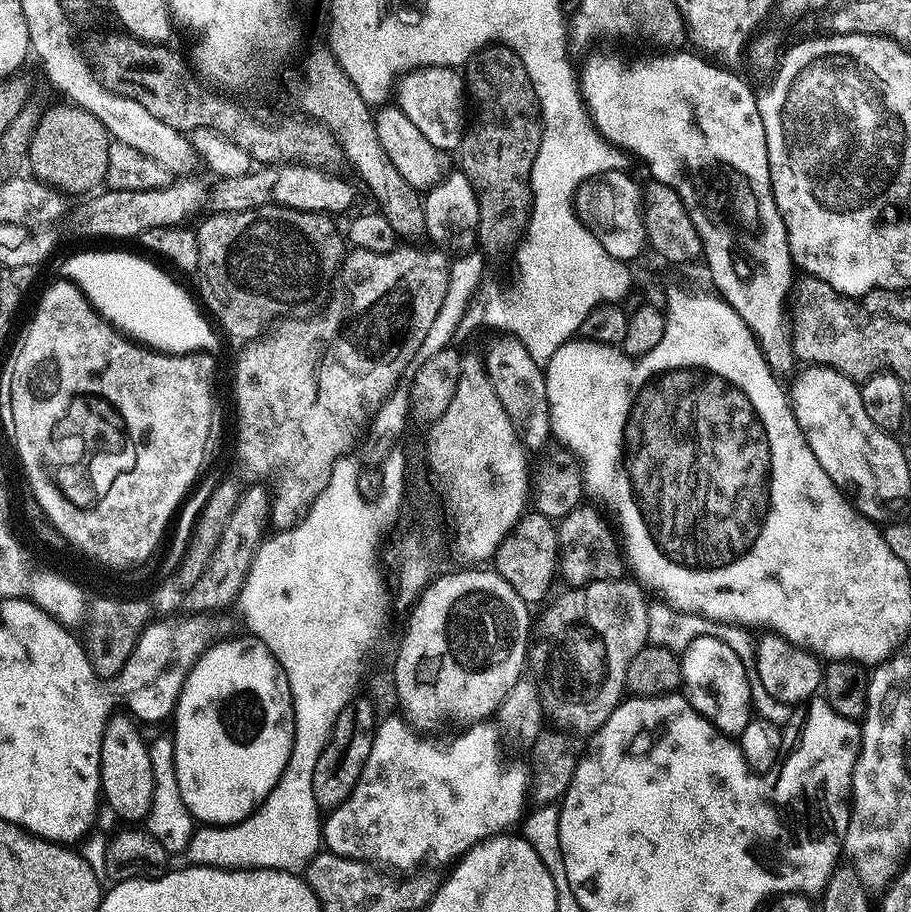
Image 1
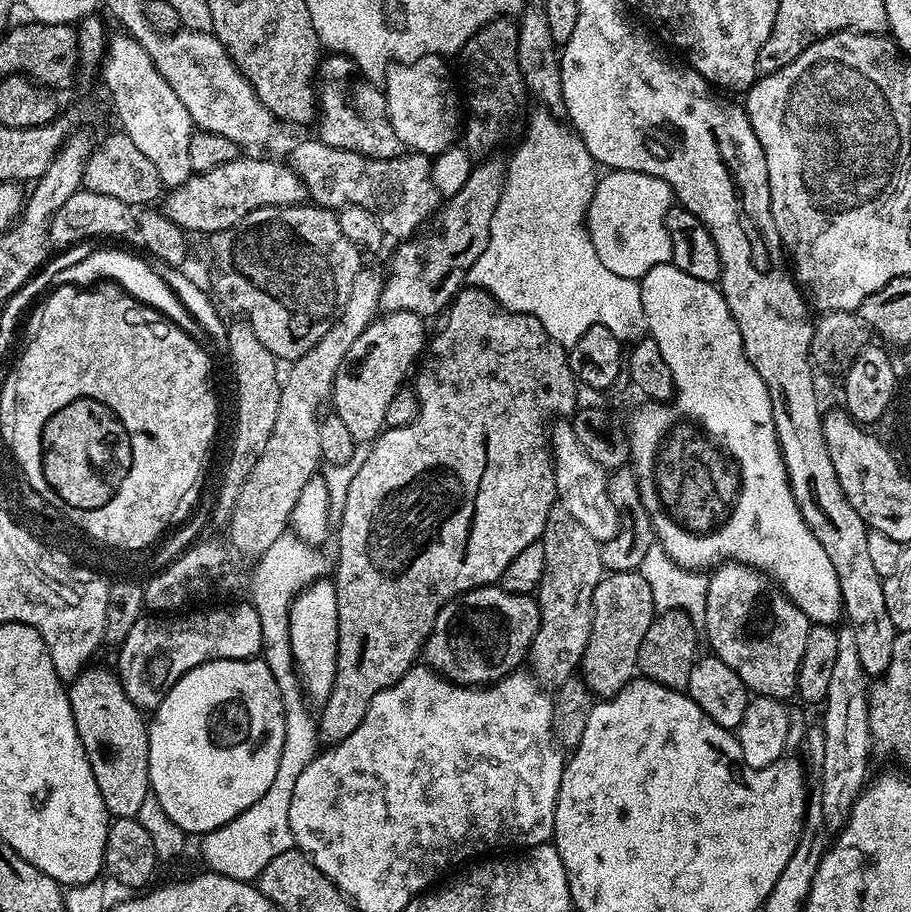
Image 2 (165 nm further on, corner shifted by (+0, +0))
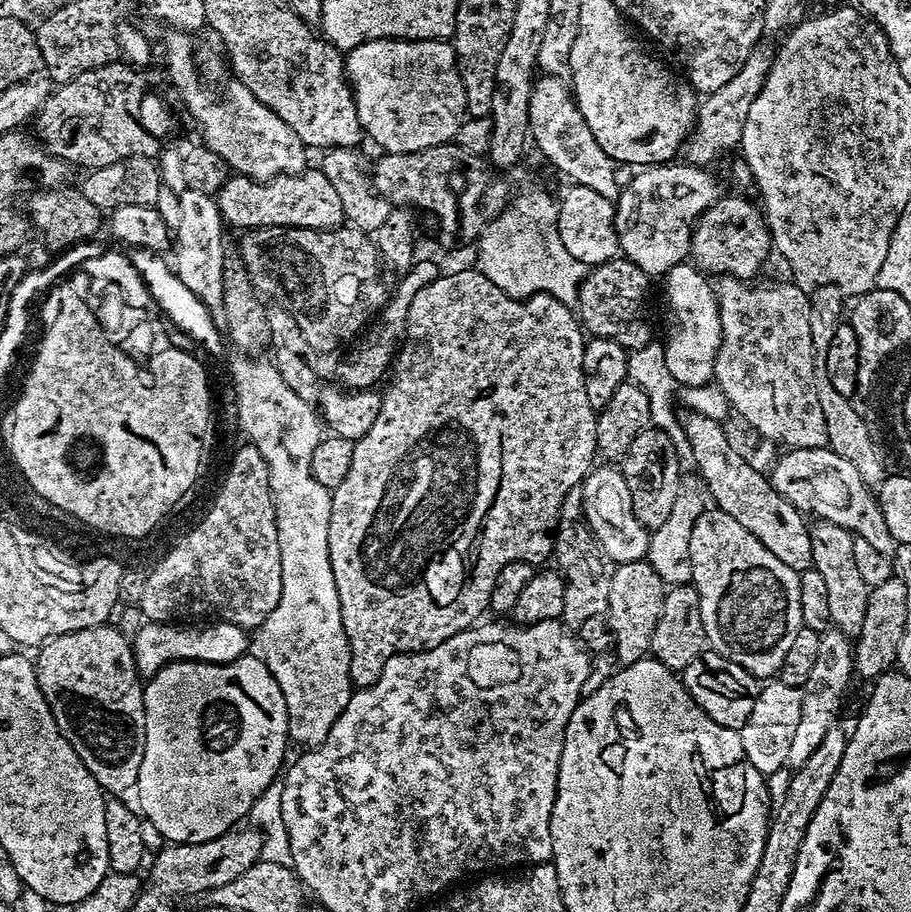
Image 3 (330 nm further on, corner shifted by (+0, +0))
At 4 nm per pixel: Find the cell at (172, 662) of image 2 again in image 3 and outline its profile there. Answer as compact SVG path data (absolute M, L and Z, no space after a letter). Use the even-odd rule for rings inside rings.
M147 621L133 635L133 652L136 668L141 677L151 678L170 663L195 662L229 664L248 651L249 633L237 624L228 621L208 622L204 626L186 626L165 621Z

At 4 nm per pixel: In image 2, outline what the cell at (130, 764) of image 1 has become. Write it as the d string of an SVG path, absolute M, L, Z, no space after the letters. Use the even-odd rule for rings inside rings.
M88 666L67 685L68 697L70 698L70 710L74 714L74 726L78 726L78 738L86 750L86 758L90 762L90 770L94 770L94 782L98 782L98 790L101 791L102 801L108 815L112 818L117 816L131 816L136 818L150 795L148 782L148 725L145 713L140 710L126 696L126 690L120 677L110 667L94 668Z

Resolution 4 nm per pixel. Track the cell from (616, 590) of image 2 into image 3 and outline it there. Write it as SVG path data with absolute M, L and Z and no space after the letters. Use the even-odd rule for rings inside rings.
M647 559L617 564L613 567L606 623L612 632L616 659L621 665L633 664L649 655L654 626L658 626L658 614L662 614L665 591L665 582L652 565L648 564Z

